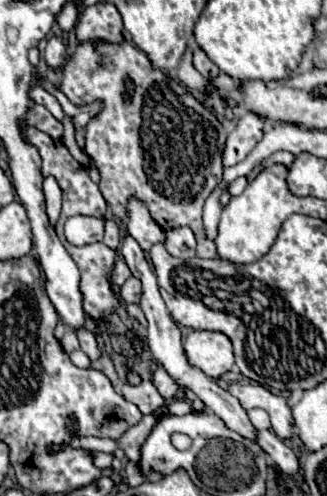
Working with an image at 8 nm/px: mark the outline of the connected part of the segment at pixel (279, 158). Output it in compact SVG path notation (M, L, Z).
M275 152L273 156L269 156L267 160L263 160L261 164L257 164L255 168L253 168L253 172L247 176L247 180L251 182L259 172L263 172L265 168L269 168L269 166L273 166L273 164L283 164L283 166L289 166L291 162L293 162L293 154L289 154L289 152Z

